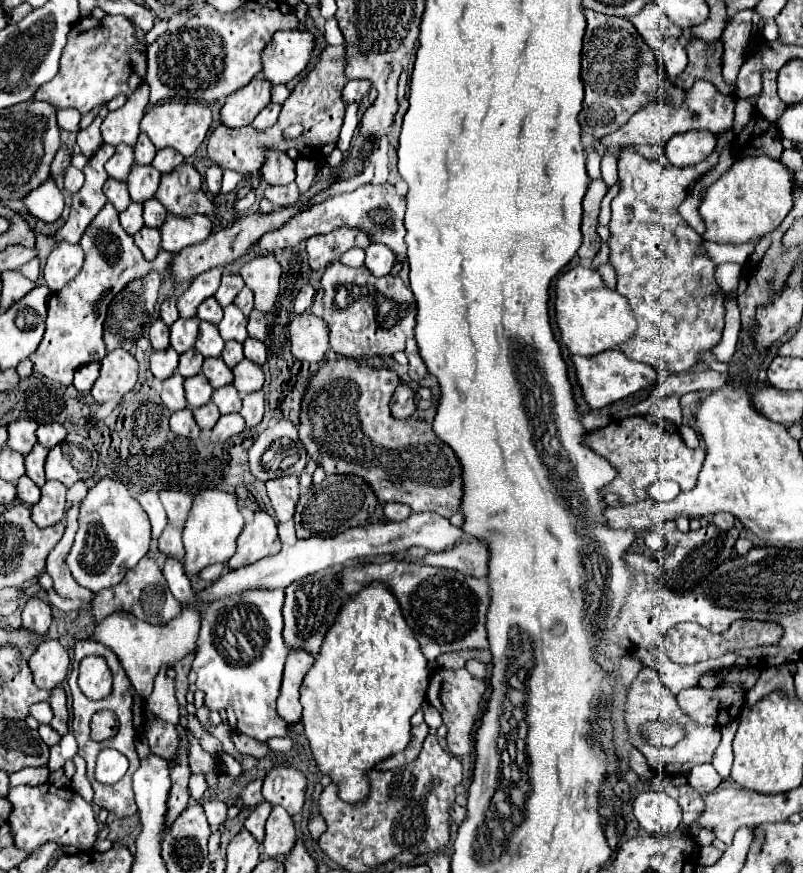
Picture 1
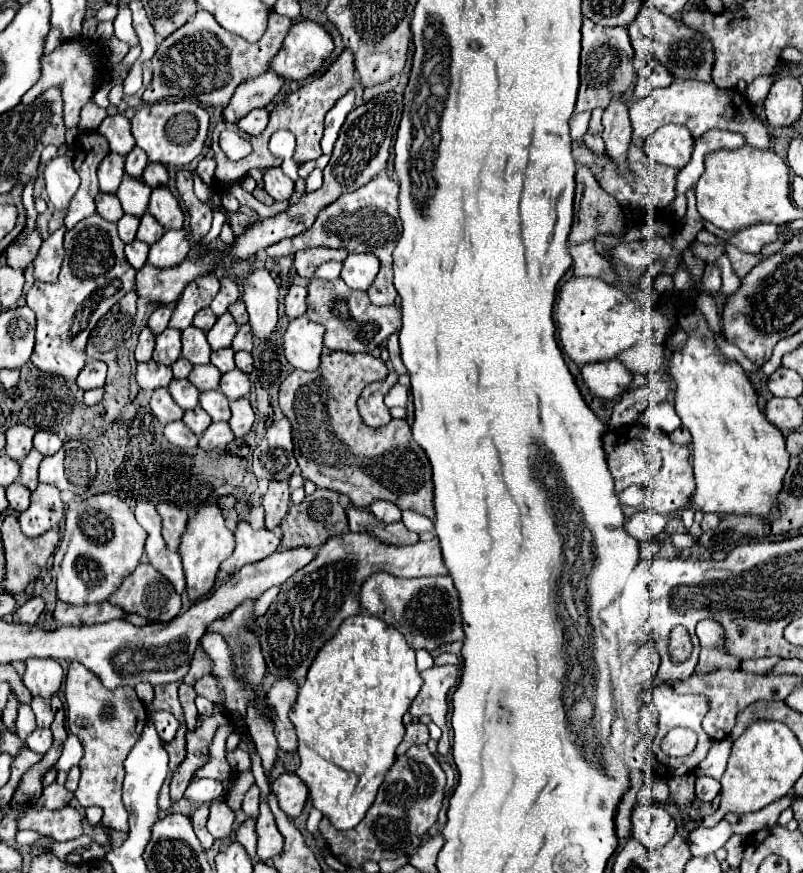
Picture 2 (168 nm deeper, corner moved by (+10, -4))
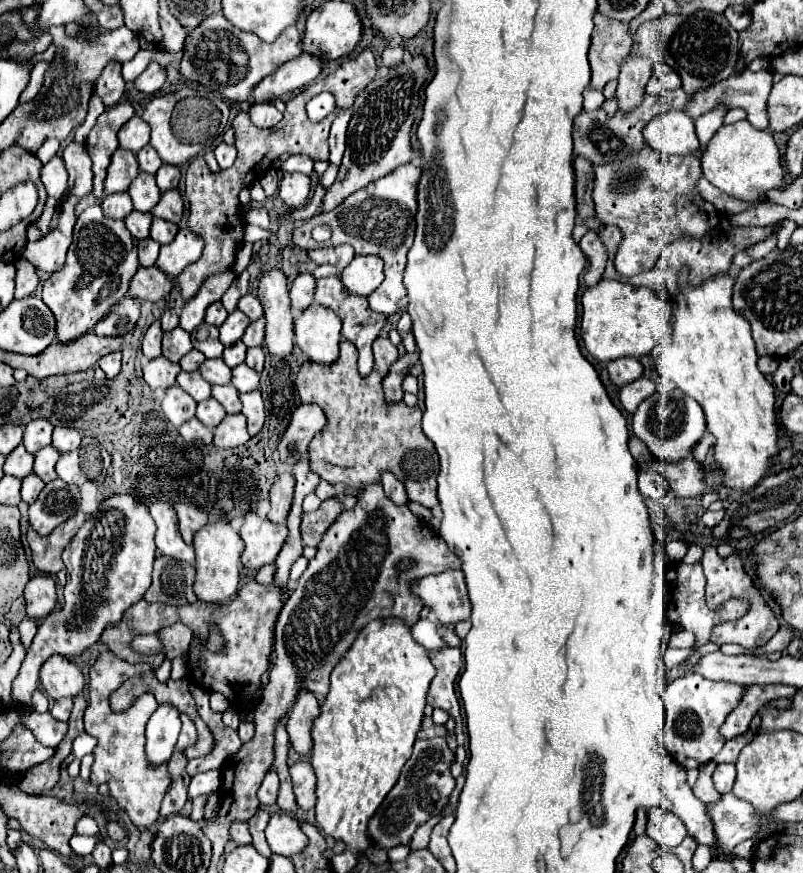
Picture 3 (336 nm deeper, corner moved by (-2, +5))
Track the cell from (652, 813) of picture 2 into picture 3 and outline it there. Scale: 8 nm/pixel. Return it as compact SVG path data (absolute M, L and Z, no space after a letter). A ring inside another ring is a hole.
M652 807L648 809L646 835L654 839L662 849L672 849L684 841L688 831L686 825L674 813L660 807Z

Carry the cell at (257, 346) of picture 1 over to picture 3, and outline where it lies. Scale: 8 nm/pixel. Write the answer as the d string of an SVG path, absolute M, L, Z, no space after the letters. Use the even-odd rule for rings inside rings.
M250 347L248 353L246 353L246 363L260 373L264 369L264 351L262 351L262 347Z

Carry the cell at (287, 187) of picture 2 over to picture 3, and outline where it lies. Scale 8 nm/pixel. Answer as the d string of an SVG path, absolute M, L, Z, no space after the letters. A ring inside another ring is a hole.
M284 173L280 181L280 199L288 207L306 205L310 193L310 177L304 173Z

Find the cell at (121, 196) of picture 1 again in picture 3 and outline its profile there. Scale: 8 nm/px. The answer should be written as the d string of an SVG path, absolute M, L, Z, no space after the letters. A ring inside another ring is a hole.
M112 193L102 199L102 211L110 219L124 219L132 211L132 199L124 193Z

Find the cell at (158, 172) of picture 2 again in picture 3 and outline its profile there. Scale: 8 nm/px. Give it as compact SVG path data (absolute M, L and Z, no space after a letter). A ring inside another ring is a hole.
M162 163L162 169L156 173L156 183L160 187L160 191L168 191L168 189L176 189L180 181L180 169L176 165L168 165Z

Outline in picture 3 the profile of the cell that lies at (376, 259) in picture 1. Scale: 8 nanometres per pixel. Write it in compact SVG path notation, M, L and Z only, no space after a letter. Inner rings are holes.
M358 255L340 275L344 287L356 295L370 295L384 281L384 263L378 255Z

